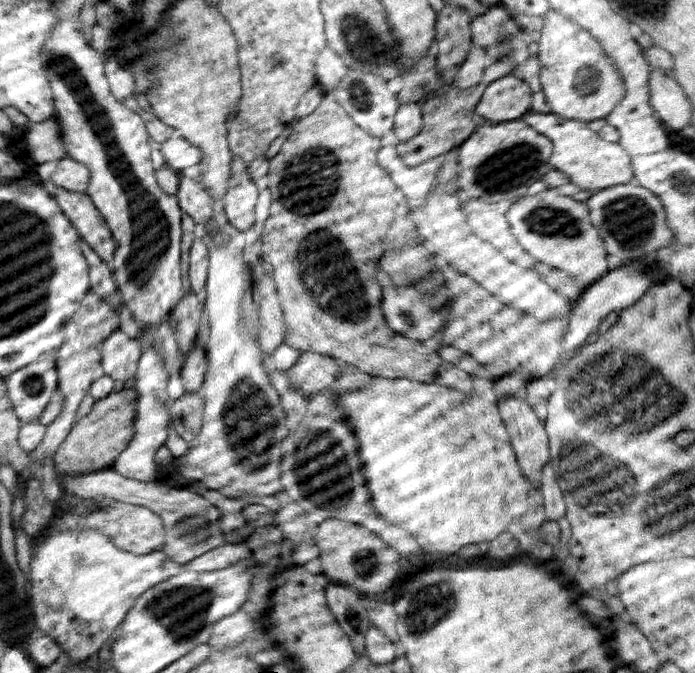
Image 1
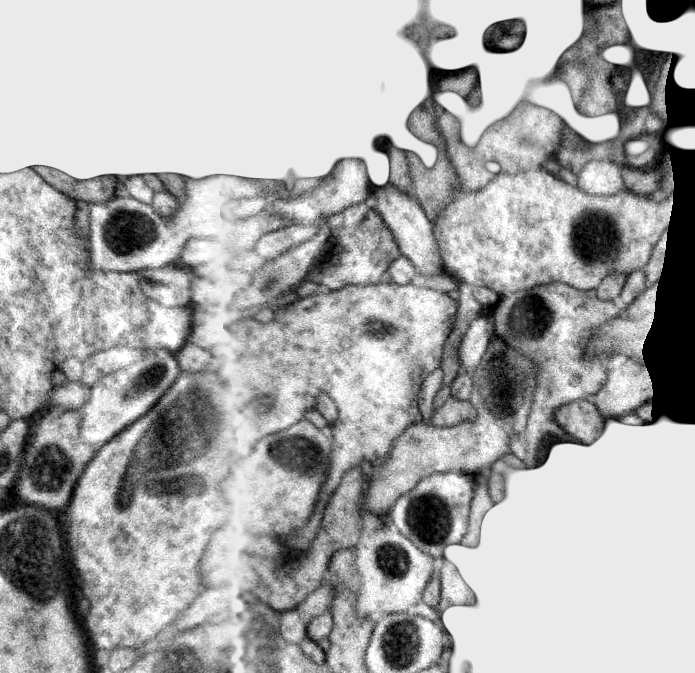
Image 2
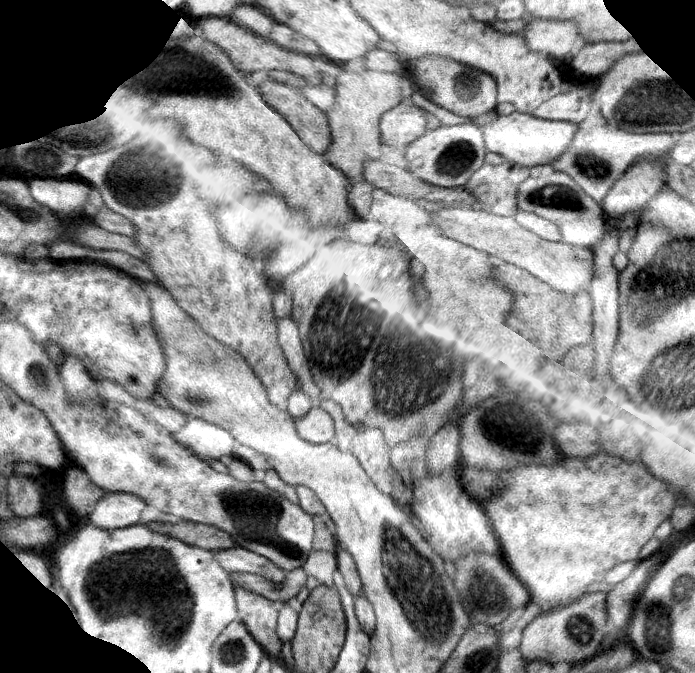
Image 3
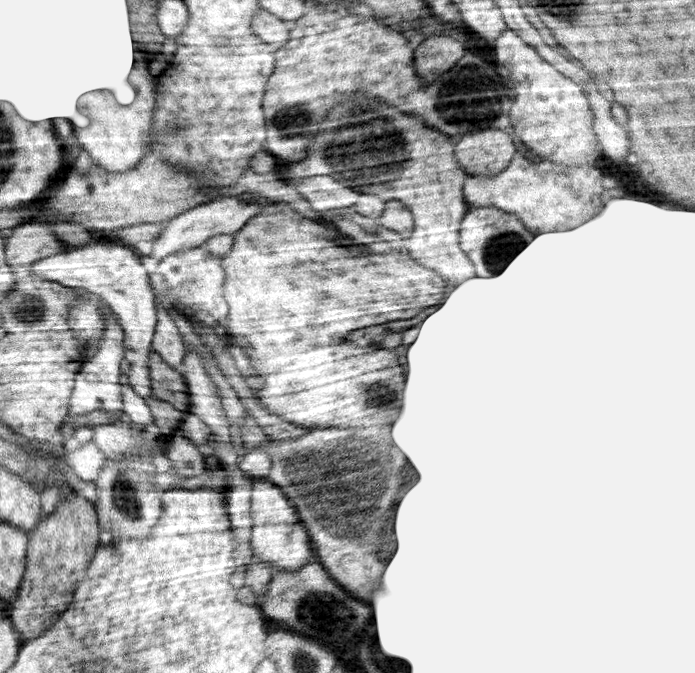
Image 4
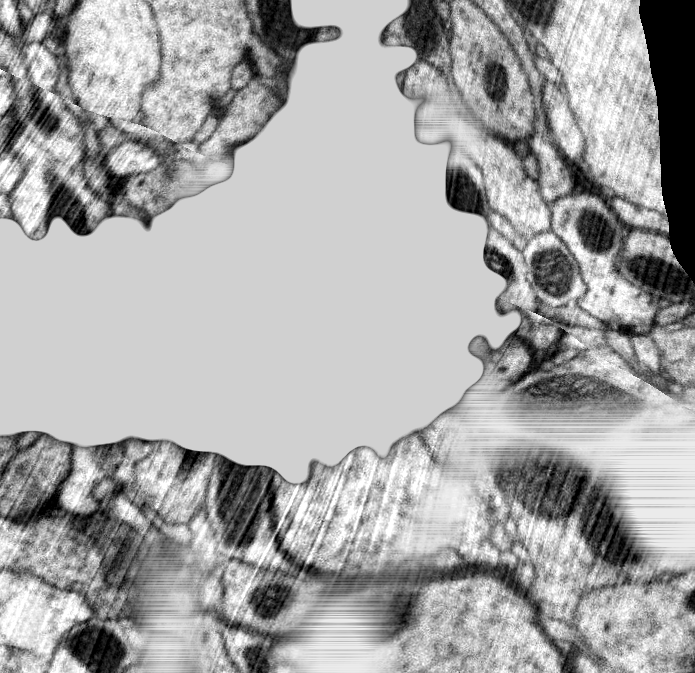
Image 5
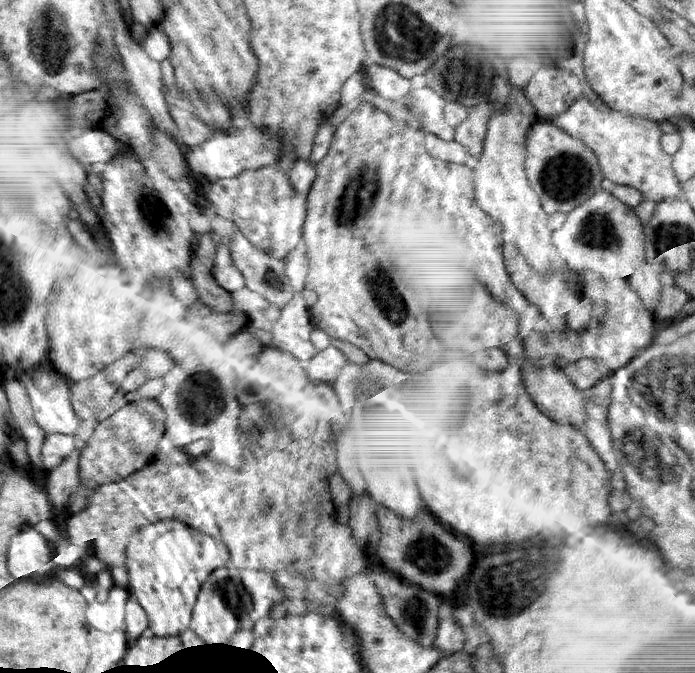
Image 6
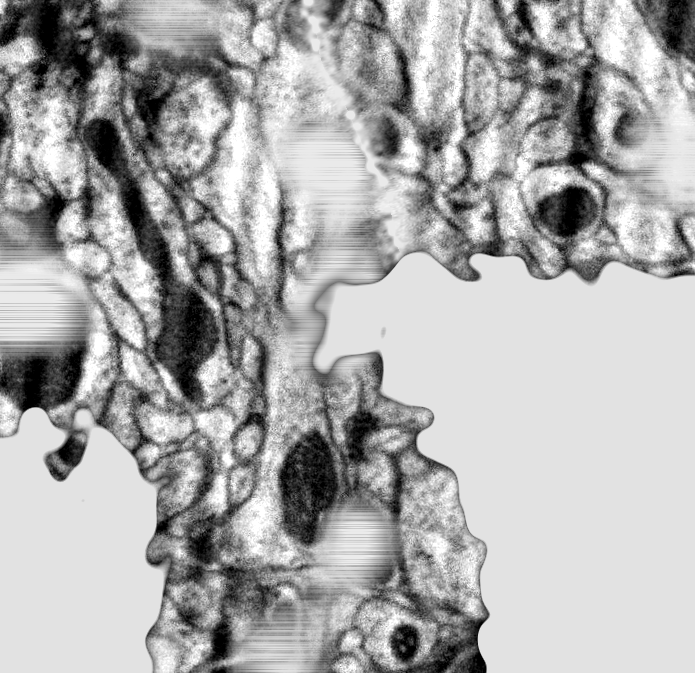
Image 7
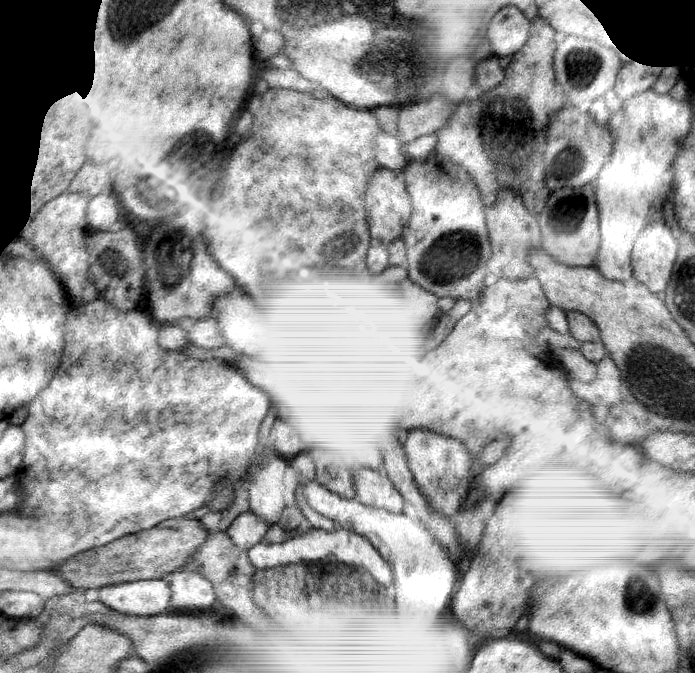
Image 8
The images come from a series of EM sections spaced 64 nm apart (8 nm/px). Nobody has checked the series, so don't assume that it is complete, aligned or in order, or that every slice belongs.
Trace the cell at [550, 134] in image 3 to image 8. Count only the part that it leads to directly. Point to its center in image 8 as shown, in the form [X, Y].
[632, 183]

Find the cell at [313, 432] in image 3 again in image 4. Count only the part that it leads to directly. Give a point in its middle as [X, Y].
[191, 281]

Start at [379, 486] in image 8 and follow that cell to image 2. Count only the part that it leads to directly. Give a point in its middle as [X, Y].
[271, 245]

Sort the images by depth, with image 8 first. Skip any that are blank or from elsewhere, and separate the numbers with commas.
8, 4, 2, 6, 5, 1, 7, 3

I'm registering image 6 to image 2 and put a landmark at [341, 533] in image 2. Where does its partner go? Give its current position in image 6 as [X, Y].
[553, 276]

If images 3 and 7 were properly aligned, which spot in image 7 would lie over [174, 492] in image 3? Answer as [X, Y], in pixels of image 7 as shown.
[136, 271]

